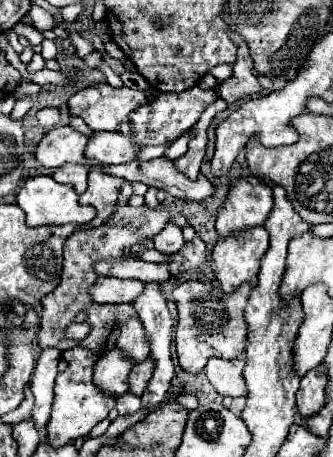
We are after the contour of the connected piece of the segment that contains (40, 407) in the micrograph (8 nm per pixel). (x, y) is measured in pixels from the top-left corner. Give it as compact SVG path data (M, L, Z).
M51 347L43 349L37 361L37 367L31 377L31 391L35 397L35 409L33 409L33 421L37 429L43 429L49 421L51 407L53 407L53 385L55 377L59 373L59 361L61 361L61 351Z

